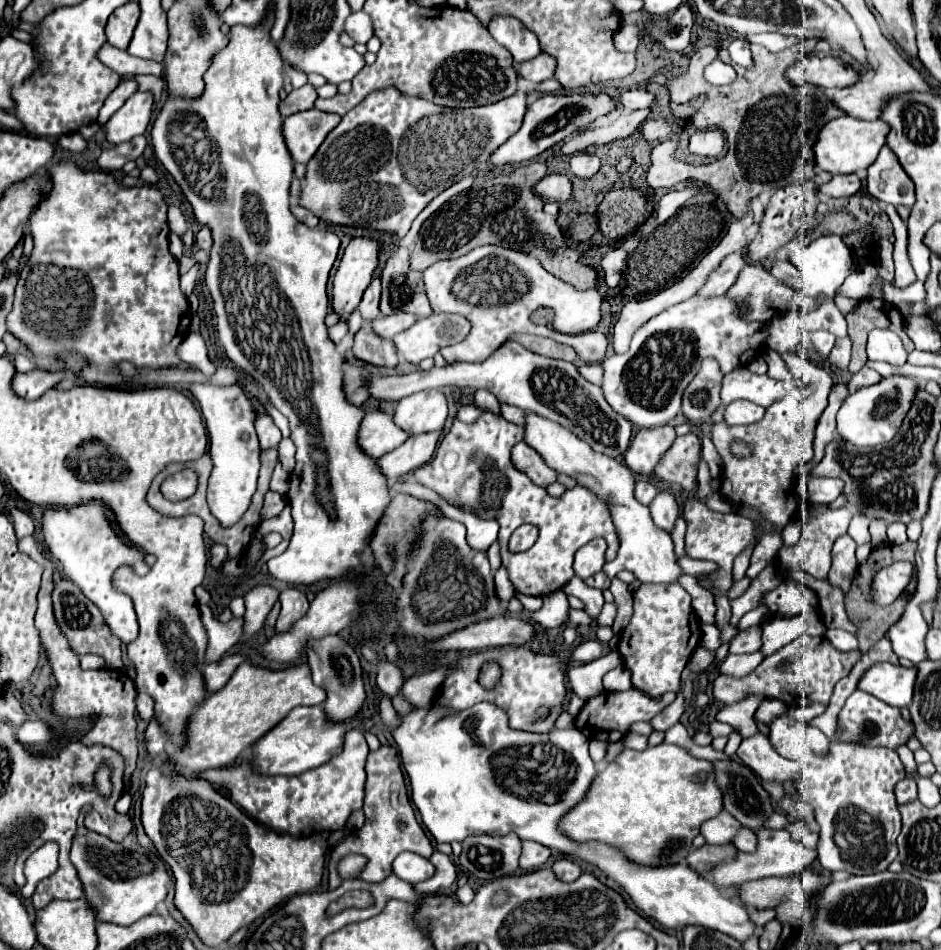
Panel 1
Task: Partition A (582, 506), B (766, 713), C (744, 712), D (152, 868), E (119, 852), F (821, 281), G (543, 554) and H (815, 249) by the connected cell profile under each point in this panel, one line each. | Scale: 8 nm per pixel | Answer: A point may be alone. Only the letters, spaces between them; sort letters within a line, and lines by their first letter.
A G
B
C
D E
F H

